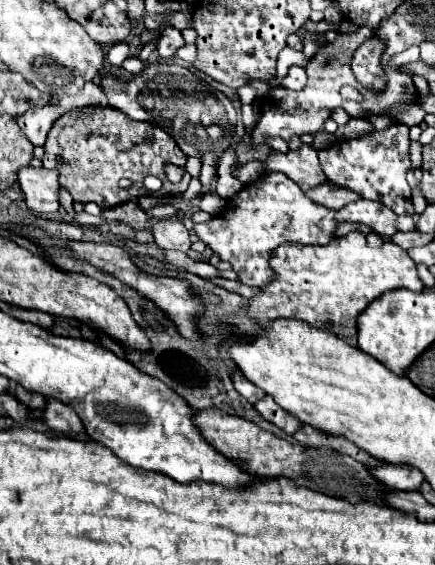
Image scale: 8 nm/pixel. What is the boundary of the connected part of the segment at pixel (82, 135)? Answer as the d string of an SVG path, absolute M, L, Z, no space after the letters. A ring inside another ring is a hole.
M95 107L95 109L101 109L101 131L99 131L99 119L81 111L71 111L61 115L53 123L43 147L45 149L43 167L59 171L59 183L69 189L73 201L79 203L93 201L101 209L115 207L119 203L139 197L141 183L147 175L165 177L163 167L167 163L185 167L187 163L185 153L181 153L173 137L169 137L163 129L157 129L157 125L133 121L119 109L111 107ZM59 155L67 159L67 165L57 165L55 159ZM123 177L133 179L135 187L119 189L119 179Z

